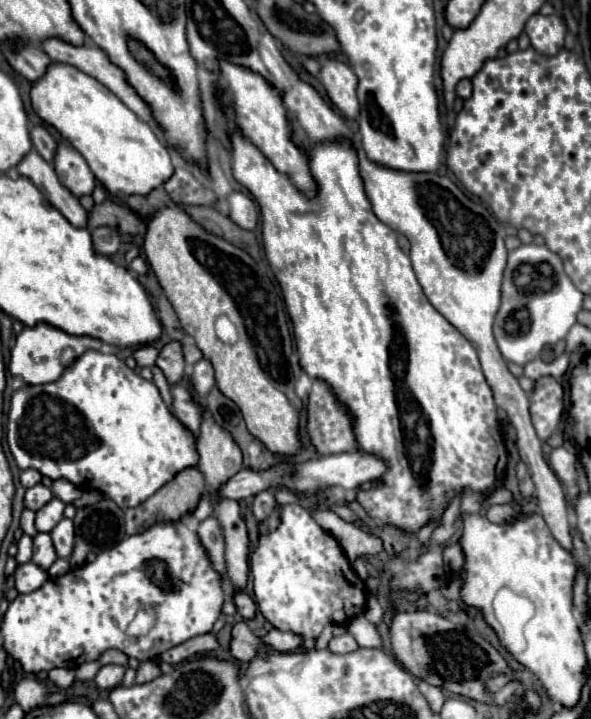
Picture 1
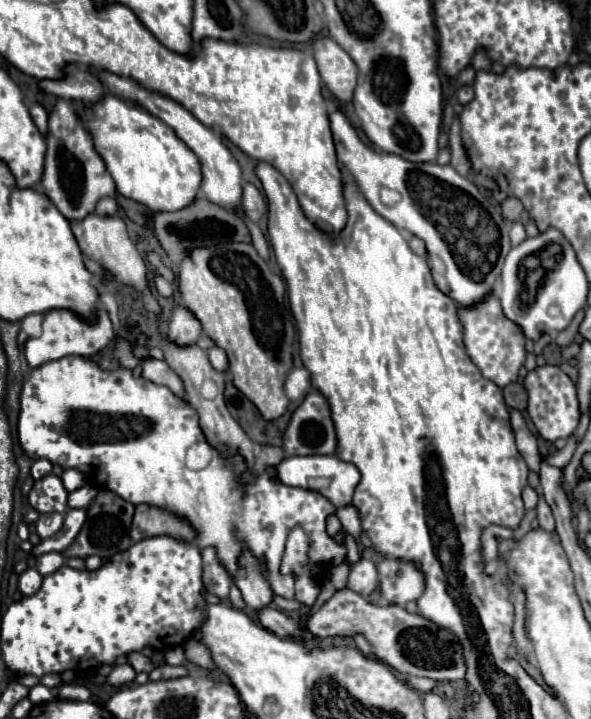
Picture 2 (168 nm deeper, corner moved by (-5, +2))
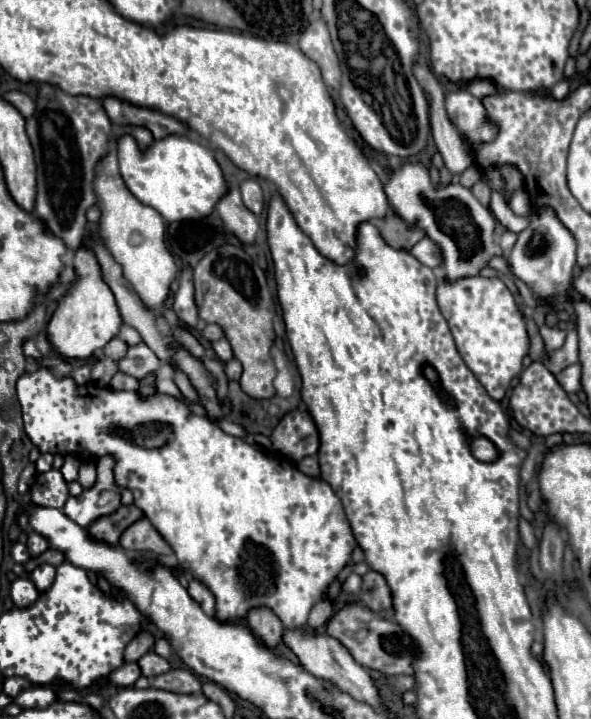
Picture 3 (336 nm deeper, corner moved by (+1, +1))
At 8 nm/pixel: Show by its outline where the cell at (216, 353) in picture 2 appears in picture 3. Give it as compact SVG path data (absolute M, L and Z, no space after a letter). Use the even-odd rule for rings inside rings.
M220 339L220 341L212 343L212 349L214 349L216 357L218 357L222 363L226 363L226 361L232 359L232 351L230 351L230 345L226 343L226 339Z

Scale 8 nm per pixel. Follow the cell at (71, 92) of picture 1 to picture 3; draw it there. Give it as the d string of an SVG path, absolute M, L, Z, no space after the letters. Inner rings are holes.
M126 133L118 137L116 151L120 161L120 177L124 179L128 191L140 203L156 209L166 221L202 219L210 215L216 201L226 193L226 181L214 151L200 145L192 137L168 135L140 149L138 141Z

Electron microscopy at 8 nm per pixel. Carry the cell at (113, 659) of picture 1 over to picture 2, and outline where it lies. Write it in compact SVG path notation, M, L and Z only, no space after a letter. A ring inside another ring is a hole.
M132 652L132 654L130 654L130 666L132 666L136 672L146 672L146 674L150 674L150 672L156 668L156 664L154 664L148 656L144 656L142 652Z

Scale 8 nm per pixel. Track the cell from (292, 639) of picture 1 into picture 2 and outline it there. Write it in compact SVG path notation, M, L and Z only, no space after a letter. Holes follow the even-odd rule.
M344 588L336 592L312 618L306 622L306 628L318 636L356 636L362 634L370 646L376 660L388 664L392 670L408 676L426 676L432 680L462 680L466 666L462 660L462 646L460 640L436 626L434 622L426 620L420 614L410 614L402 606L376 606L364 600L360 594Z

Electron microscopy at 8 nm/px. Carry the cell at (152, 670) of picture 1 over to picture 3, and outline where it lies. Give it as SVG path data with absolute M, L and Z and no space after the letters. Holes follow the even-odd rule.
M170 669L168 673L156 675L150 683L156 689L178 691L178 693L200 693L198 677L188 669Z

